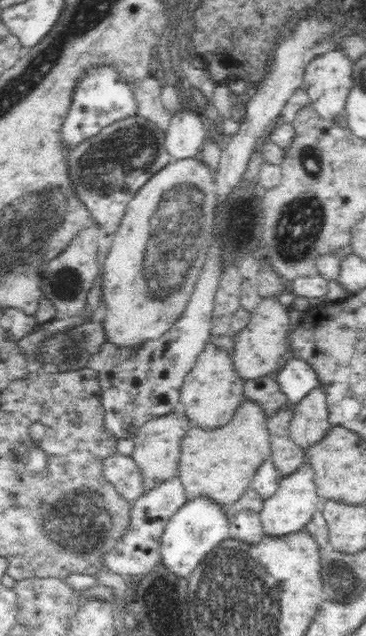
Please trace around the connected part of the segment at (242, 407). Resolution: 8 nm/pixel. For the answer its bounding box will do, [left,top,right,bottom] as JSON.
[179,398,271,505]

